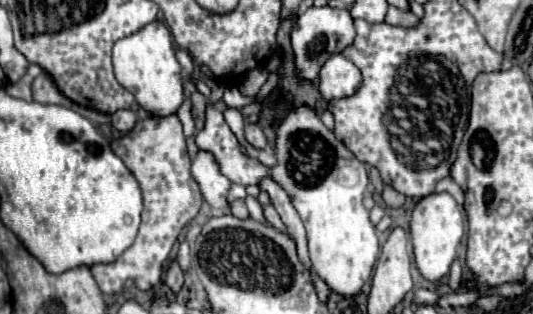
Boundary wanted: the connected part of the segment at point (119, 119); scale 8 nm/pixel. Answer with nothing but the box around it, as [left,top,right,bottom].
[112,109,136,133]

